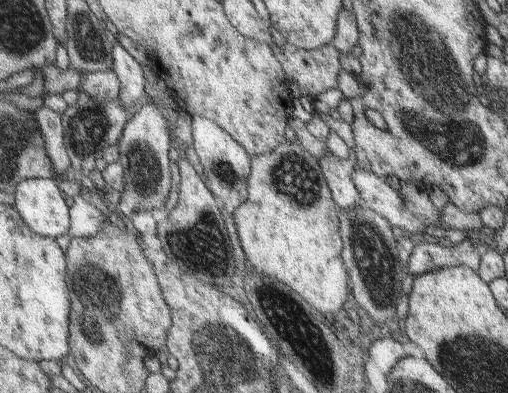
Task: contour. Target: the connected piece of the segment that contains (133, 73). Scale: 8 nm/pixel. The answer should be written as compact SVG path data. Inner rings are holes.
M116 43L114 57L114 70L121 81L119 100L131 115L147 97L145 68L122 45L116 45Z

